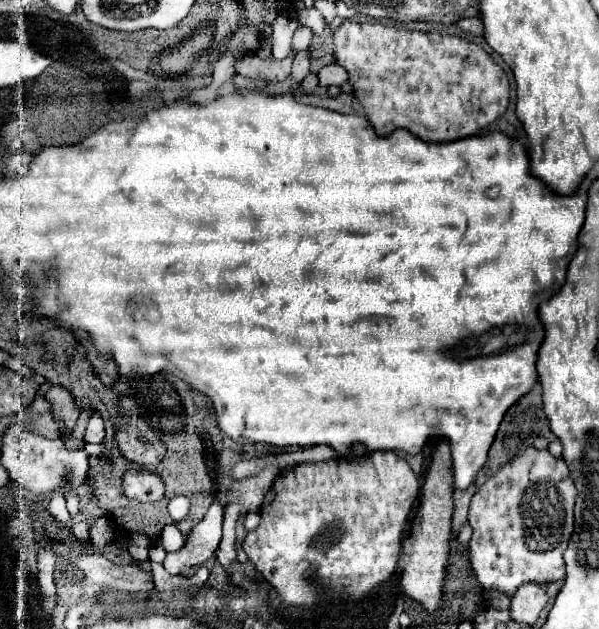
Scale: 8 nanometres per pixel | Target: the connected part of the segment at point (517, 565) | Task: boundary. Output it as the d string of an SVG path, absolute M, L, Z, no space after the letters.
M529 447L512 460L477 489L469 507L469 525L473 527L473 537L469 543L471 567L481 587L497 589L499 593L505 595L513 595L523 583L535 581L539 585L545 585L565 577L563 553L573 535L573 507L577 497L565 461L555 459L549 451L539 451L535 447Z

